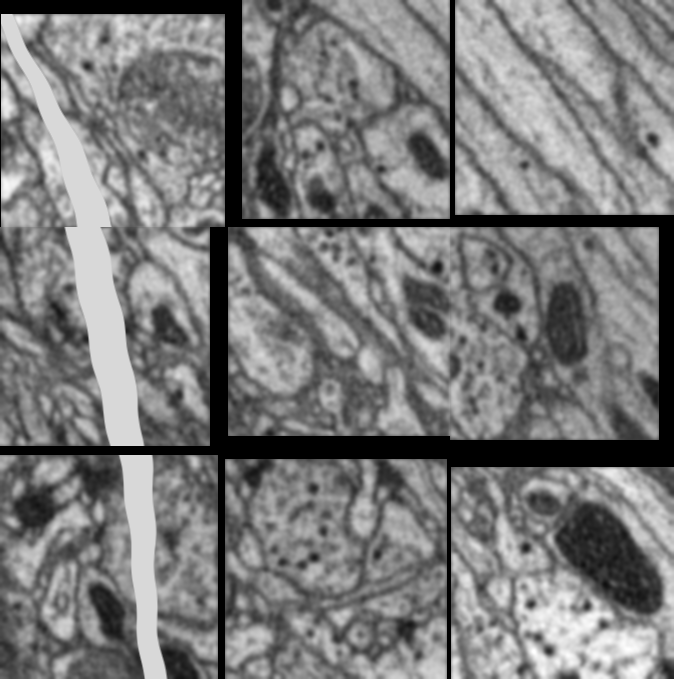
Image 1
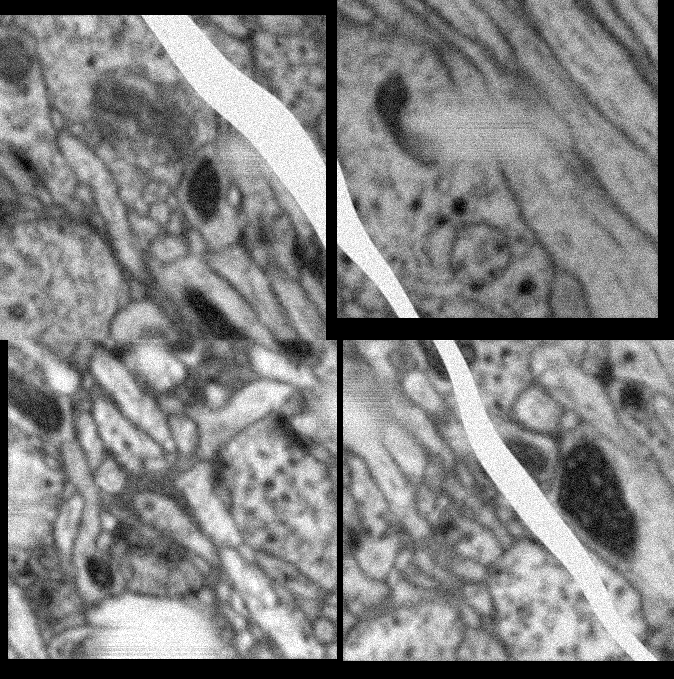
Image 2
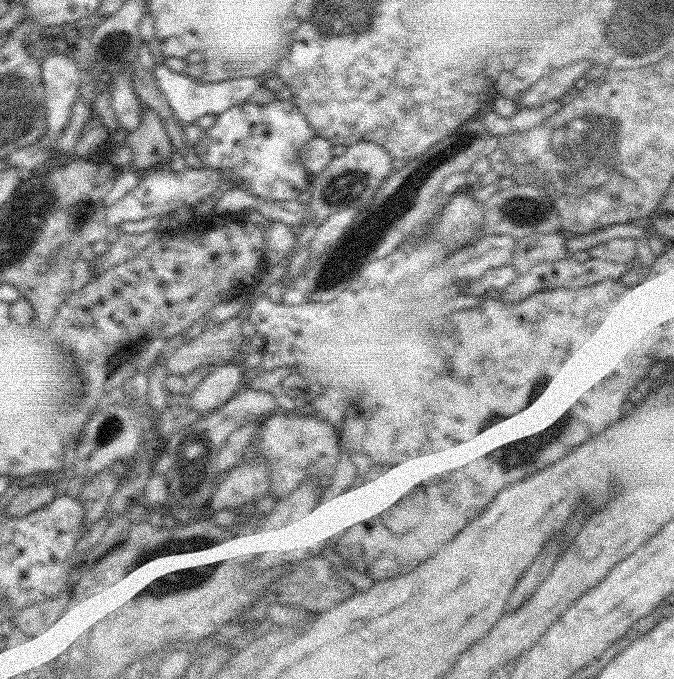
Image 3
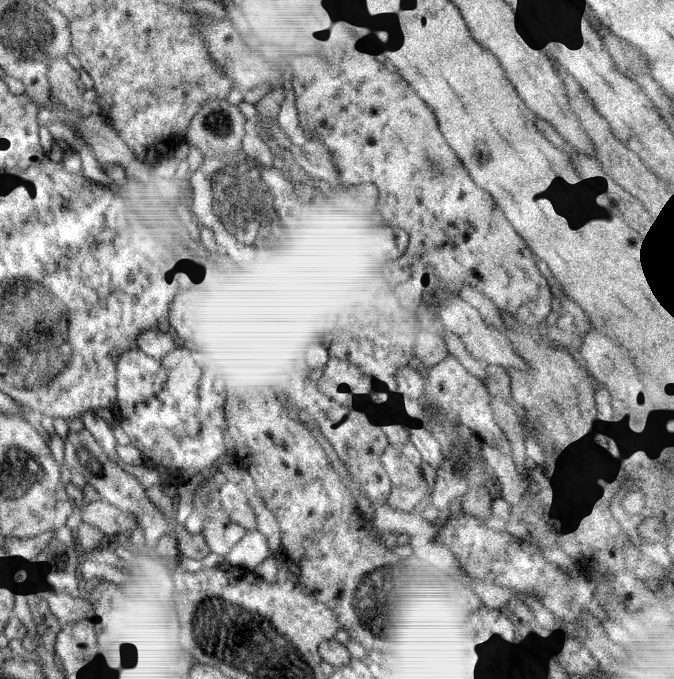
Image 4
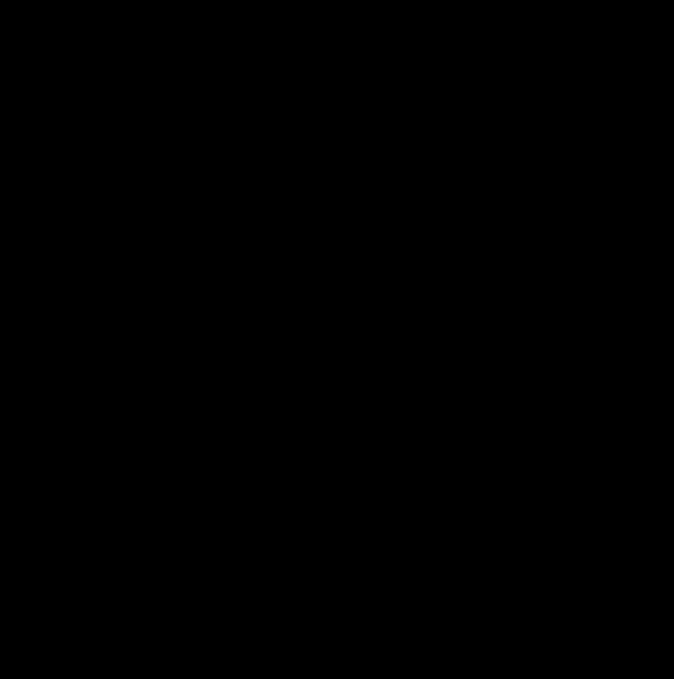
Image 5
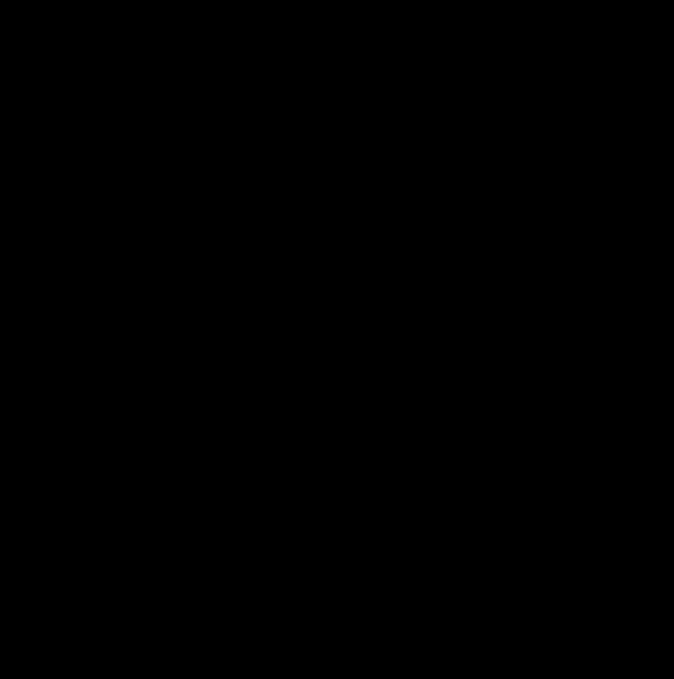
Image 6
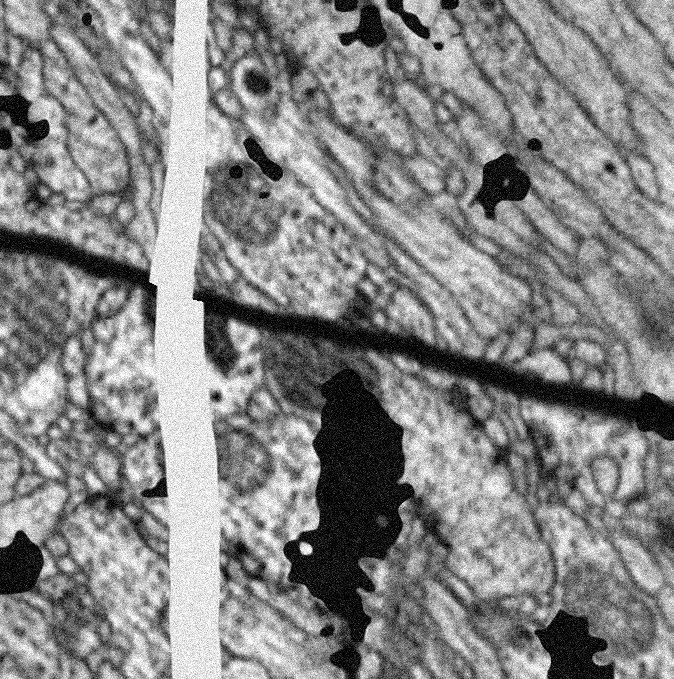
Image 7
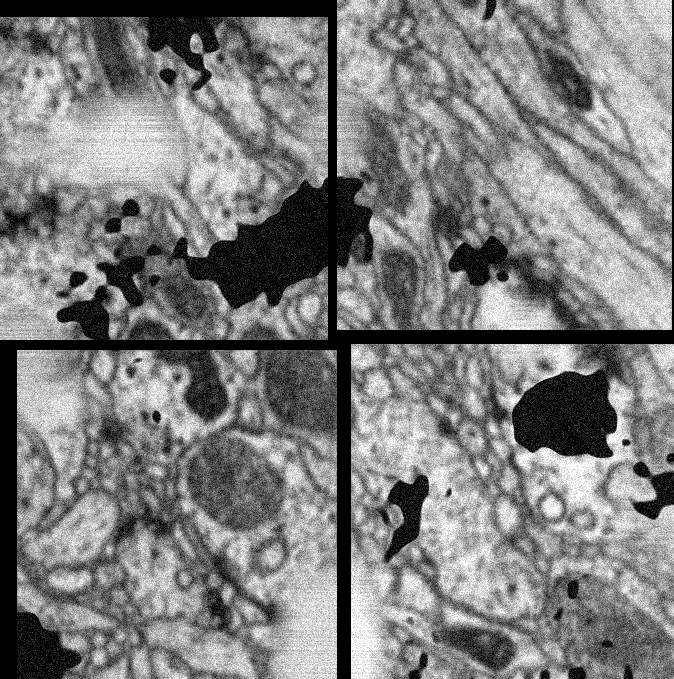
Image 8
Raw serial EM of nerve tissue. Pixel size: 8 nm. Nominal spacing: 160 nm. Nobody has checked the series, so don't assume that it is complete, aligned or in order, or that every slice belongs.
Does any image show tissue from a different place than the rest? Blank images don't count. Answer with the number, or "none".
none

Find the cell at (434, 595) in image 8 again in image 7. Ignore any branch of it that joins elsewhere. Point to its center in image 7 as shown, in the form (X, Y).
(455, 624)

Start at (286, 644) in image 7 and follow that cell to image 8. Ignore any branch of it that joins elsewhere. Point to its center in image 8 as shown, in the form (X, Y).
(213, 651)

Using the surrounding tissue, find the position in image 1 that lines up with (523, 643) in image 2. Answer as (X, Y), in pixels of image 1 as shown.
(551, 661)

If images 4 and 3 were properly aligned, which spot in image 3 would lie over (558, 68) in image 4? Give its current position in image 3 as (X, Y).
(614, 580)

